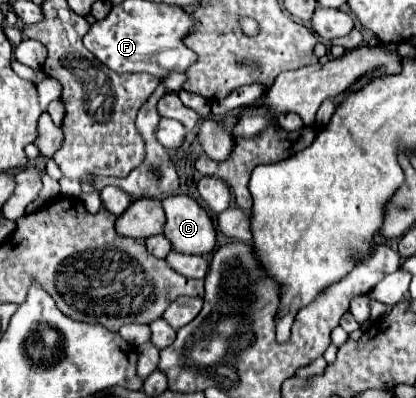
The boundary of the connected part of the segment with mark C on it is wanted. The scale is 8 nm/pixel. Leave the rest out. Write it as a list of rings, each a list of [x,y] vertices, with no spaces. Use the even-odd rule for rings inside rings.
[[[187,195],[167,197],[163,201],[167,215],[165,237],[173,243],[173,249],[189,255],[207,255],[215,247],[215,225],[207,211]]]

